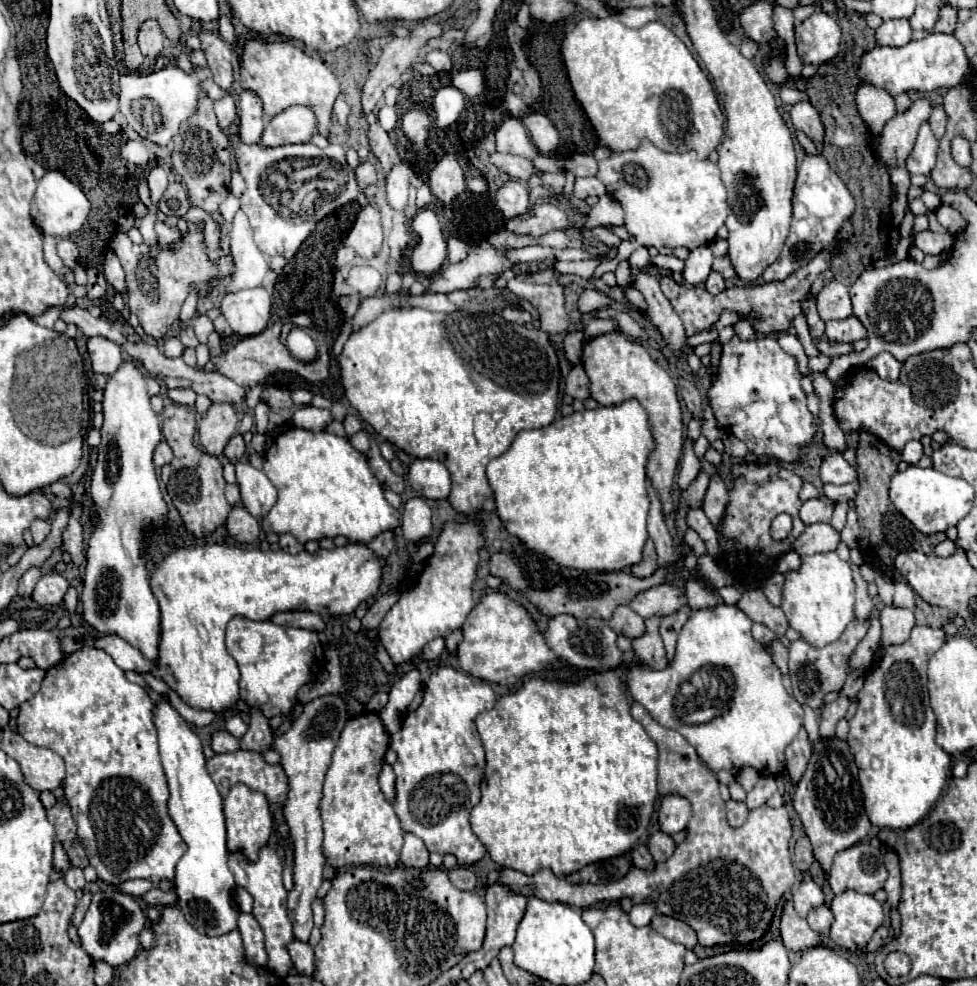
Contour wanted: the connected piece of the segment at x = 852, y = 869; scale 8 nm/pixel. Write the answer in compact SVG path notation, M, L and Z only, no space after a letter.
M854 844L834 856L828 872L828 884L834 894L854 890L860 894L874 894L884 888L888 870L882 852L870 844Z

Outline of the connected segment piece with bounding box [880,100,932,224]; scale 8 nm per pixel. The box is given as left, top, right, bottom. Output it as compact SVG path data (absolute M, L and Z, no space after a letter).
M916 100L912 104L910 110L906 110L904 114L896 114L886 126L884 132L880 136L880 160L884 162L888 174L890 174L890 184L892 184L892 194L890 194L890 204L892 204L892 220L894 224L900 224L906 210L908 210L908 188L910 188L910 172L906 168L906 160L912 154L914 148L914 140L916 140L916 132L920 128L922 122L928 120L932 112L932 104L930 100Z

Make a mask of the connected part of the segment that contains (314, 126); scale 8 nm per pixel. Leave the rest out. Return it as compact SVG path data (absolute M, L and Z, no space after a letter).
M290 106L278 116L270 118L260 142L264 146L300 144L310 142L314 134L318 134L318 120L314 110L308 106Z

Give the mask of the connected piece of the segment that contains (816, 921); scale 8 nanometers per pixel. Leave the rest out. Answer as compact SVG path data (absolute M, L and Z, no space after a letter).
M818 906L818 908L812 908L812 912L808 914L808 924L812 930L820 932L820 934L828 934L830 926L832 926L832 912L828 906Z

